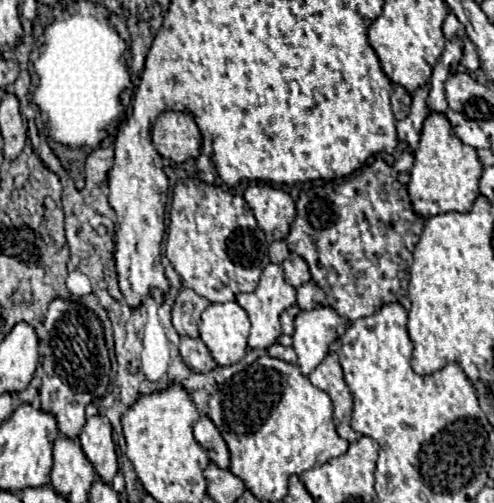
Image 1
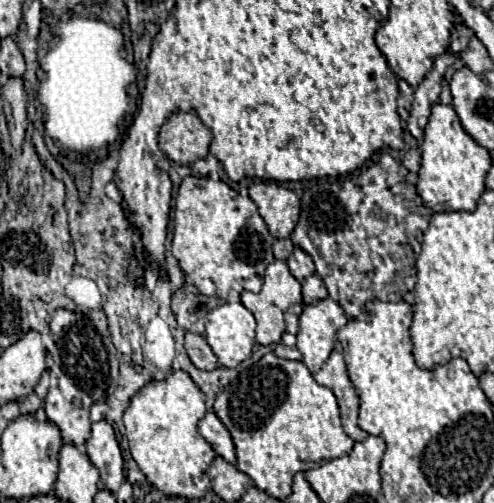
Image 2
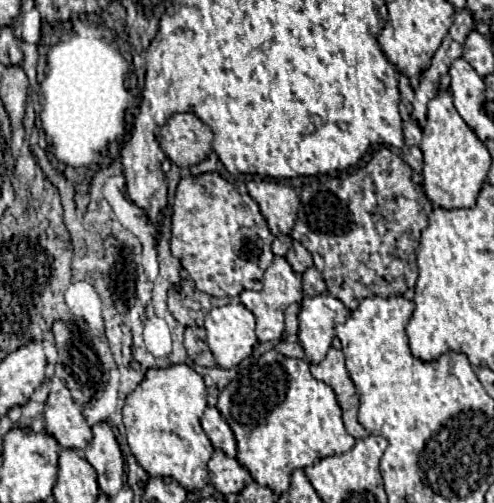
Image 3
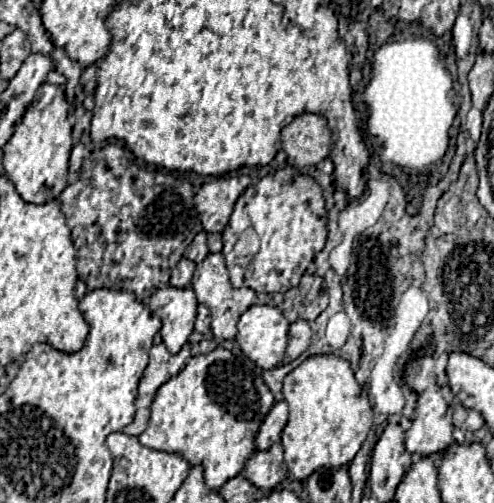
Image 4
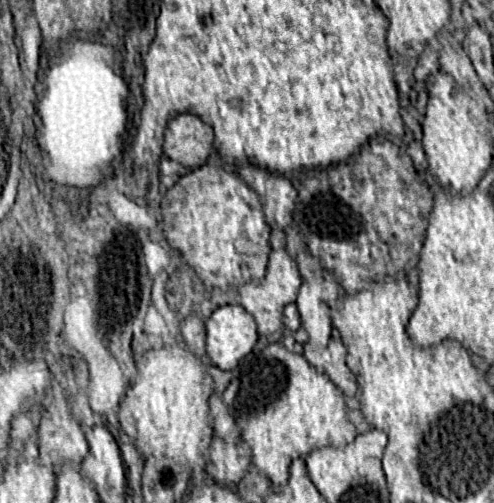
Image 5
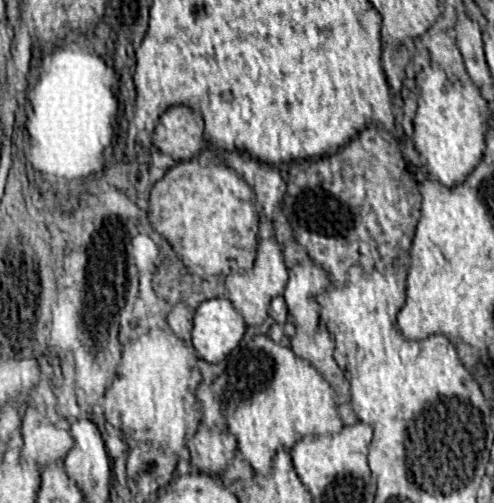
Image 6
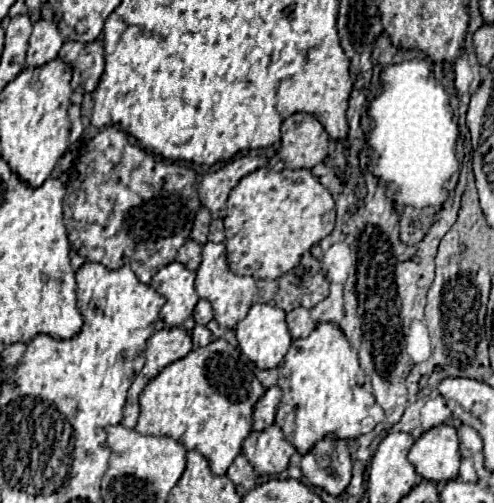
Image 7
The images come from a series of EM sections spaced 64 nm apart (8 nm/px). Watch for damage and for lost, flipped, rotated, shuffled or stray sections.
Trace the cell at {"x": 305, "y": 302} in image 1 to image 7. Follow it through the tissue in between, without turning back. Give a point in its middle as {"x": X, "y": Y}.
{"x": 189, "y": 255}

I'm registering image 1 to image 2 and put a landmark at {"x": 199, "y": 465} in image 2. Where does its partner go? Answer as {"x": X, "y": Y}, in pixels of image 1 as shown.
{"x": 193, "y": 464}

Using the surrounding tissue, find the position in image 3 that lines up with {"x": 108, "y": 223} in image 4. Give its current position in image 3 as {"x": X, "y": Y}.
{"x": 385, "y": 223}

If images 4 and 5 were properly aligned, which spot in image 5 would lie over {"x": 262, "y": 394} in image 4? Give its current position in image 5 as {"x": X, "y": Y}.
{"x": 231, "y": 394}

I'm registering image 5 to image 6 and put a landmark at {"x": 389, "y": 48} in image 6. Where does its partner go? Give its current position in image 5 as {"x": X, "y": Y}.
{"x": 397, "y": 52}

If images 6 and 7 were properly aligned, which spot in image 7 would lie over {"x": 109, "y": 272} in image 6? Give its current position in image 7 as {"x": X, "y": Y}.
{"x": 372, "y": 281}

